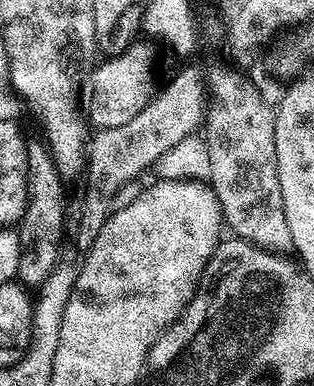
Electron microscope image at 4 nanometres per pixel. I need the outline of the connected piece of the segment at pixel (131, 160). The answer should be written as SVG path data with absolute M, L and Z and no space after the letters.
M191 64L183 67L171 82L166 87L164 85L149 104L131 119L131 122L92 133L87 144L87 159L83 173L85 201L81 204L81 217L77 220L77 240L82 246L93 244L99 230L103 230L117 191L126 182L136 181L140 172L147 171L149 167L152 169L162 155L202 125L206 106L205 71L202 65L199 67Z

